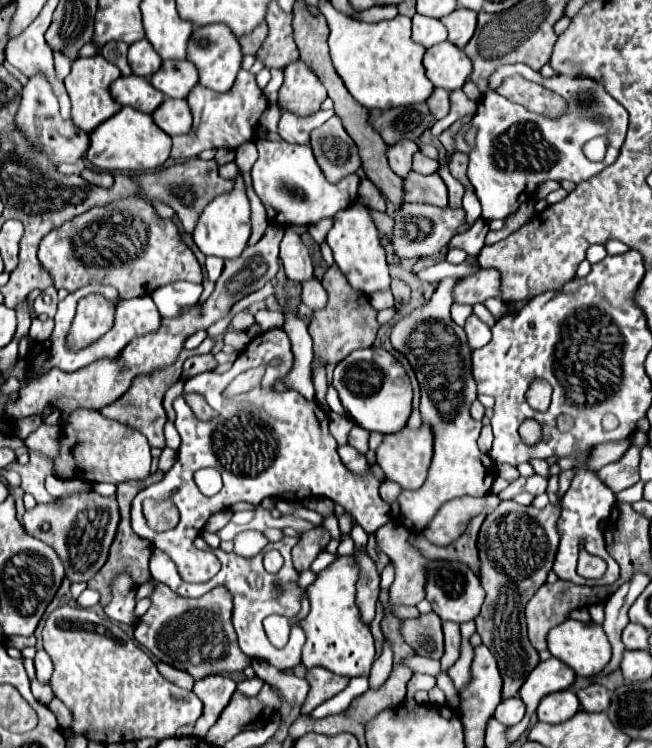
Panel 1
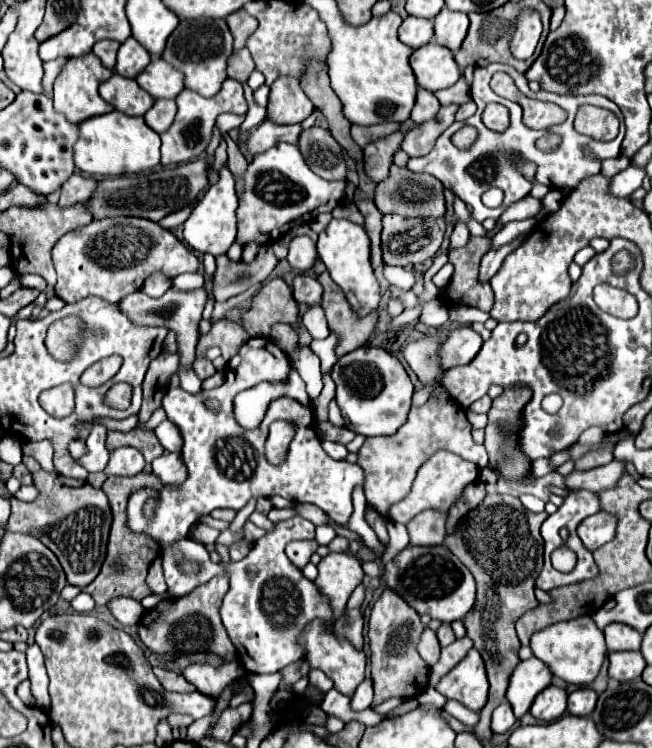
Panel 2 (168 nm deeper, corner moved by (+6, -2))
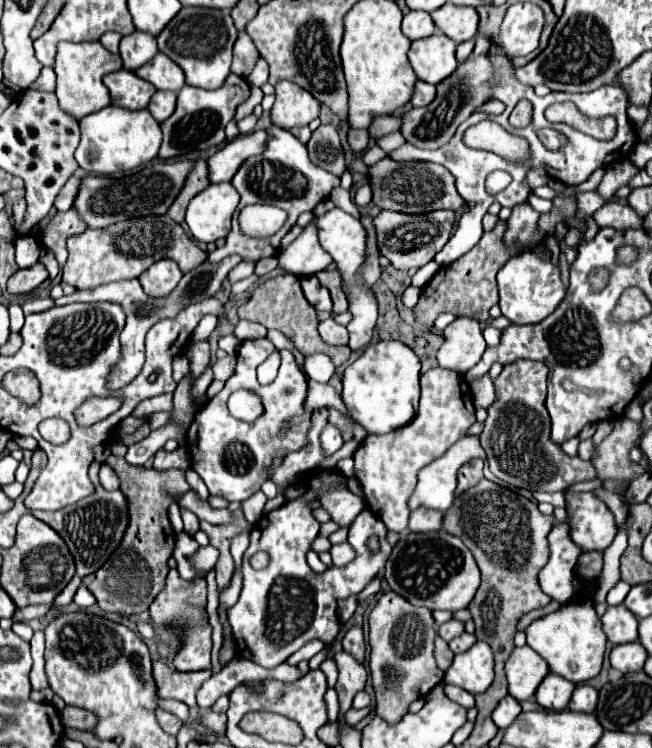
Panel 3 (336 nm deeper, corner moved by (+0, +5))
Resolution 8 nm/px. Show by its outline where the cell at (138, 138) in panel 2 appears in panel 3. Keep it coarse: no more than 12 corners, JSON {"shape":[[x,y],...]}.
{"shape":[[107,106],[79,120],[79,166],[109,176],[161,146],[149,110]]}

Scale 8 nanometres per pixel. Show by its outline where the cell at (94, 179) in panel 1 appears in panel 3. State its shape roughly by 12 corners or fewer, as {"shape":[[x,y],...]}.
{"shape":[[71,176],[55,198],[59,212],[71,208],[79,178]]}

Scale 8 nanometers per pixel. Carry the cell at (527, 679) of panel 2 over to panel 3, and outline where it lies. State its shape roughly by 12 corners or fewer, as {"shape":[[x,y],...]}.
{"shape":[[529,646],[505,662],[509,692],[531,700],[549,674],[547,662]]}

